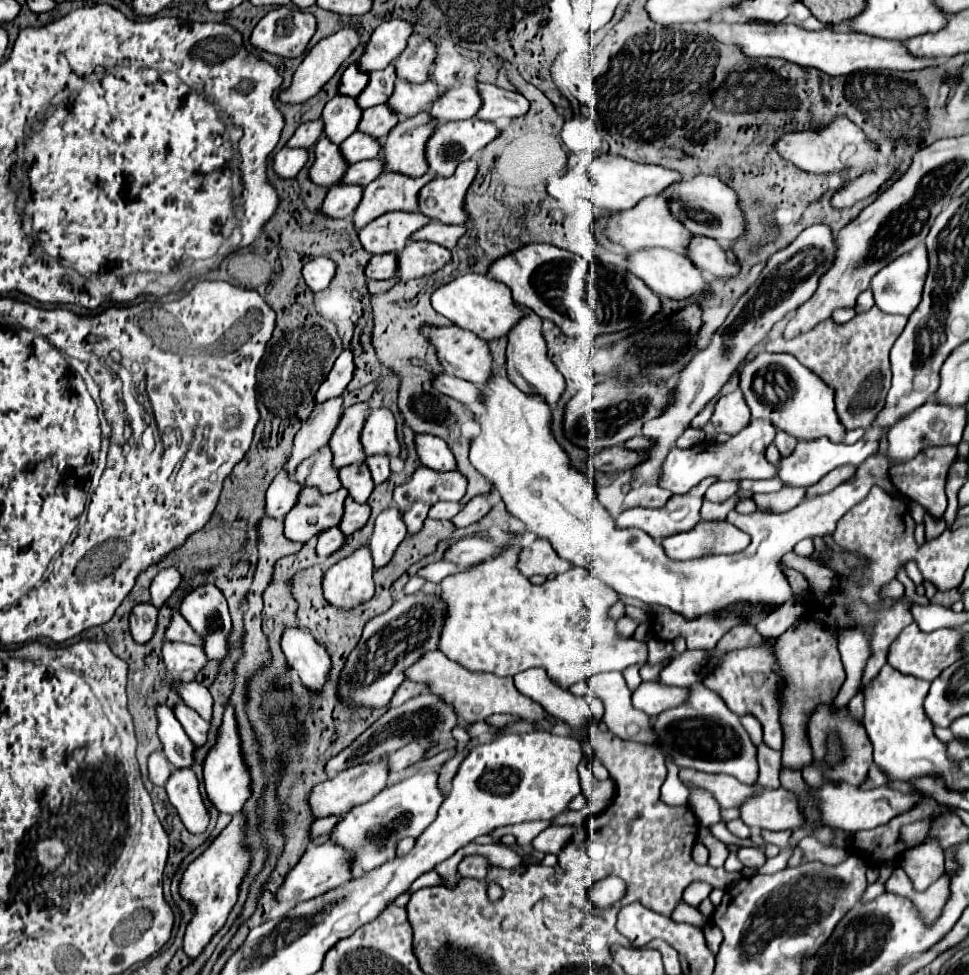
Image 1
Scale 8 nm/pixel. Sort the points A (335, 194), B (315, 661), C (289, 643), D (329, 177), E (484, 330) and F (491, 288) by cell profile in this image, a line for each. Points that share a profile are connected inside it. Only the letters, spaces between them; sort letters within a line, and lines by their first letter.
A
B C
D
E F

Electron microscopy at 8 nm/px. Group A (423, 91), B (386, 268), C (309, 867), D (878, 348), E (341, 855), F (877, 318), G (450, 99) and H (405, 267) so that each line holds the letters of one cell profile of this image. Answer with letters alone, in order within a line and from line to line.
A
B
C E
D F
G
H

